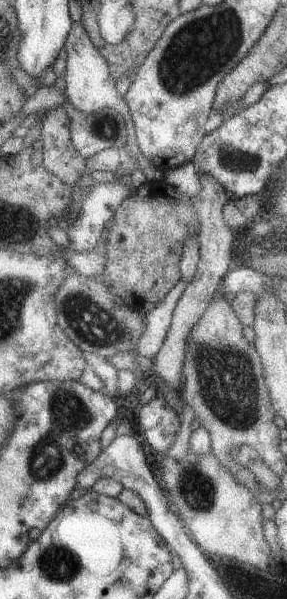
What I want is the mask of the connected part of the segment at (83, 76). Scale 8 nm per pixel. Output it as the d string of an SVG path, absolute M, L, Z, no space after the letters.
M72 22L64 48L66 53L64 94L69 99L69 103L83 115L89 115L89 113L93 113L93 111L97 111L101 107L113 107L115 111L119 111L127 119L129 117L129 108L125 100L117 95L115 82L111 77L107 61L91 43L91 39L85 33L85 29L83 29L80 22Z

